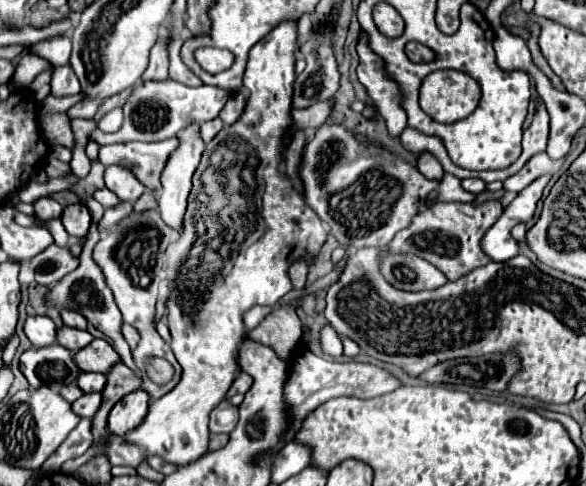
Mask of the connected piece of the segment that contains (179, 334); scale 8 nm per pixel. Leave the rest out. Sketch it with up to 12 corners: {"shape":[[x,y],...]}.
{"shape":[[298,23],[252,47],[206,145],[168,299],[182,377],[124,441],[180,467],[328,235],[282,171]]}

